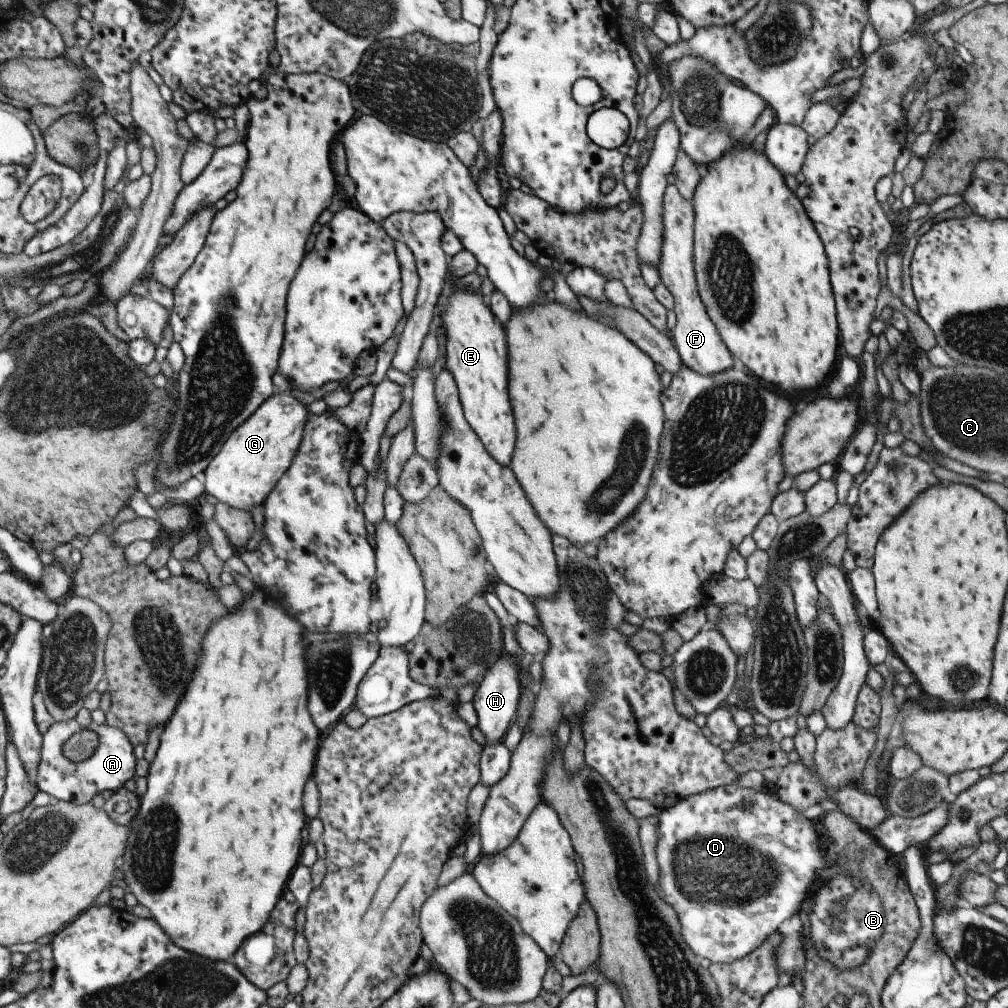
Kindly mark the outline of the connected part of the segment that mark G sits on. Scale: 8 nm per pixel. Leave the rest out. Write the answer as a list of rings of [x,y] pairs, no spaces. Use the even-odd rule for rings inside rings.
[[[288,390],[266,398],[235,432],[231,432],[202,472],[204,492],[215,497],[217,502],[239,508],[243,512],[262,505],[295,458],[301,442],[301,432],[307,422],[308,411],[305,407]]]

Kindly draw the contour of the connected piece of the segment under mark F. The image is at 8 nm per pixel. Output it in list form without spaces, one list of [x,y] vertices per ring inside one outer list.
[[[667,184],[662,198],[661,254],[659,254],[659,280],[671,293],[674,300],[672,308],[676,316],[673,330],[668,332],[682,364],[689,370],[709,376],[733,366],[733,358],[721,338],[699,298],[693,270],[693,206],[691,201],[681,198],[674,184]]]

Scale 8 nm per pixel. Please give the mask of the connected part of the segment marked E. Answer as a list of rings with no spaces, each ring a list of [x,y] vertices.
[[[447,268],[445,280],[441,294],[435,302],[434,314],[441,319],[440,330],[445,334],[445,370],[451,374],[453,382],[458,390],[458,398],[462,408],[463,416],[467,424],[481,440],[487,454],[499,462],[501,466],[509,466],[513,454],[513,442],[515,442],[515,424],[511,416],[511,406],[509,406],[509,396],[507,396],[507,348],[505,348],[505,333],[503,327],[494,314],[489,310],[489,306],[483,304],[479,290],[465,290],[457,288],[455,282],[459,277],[451,274]]]

